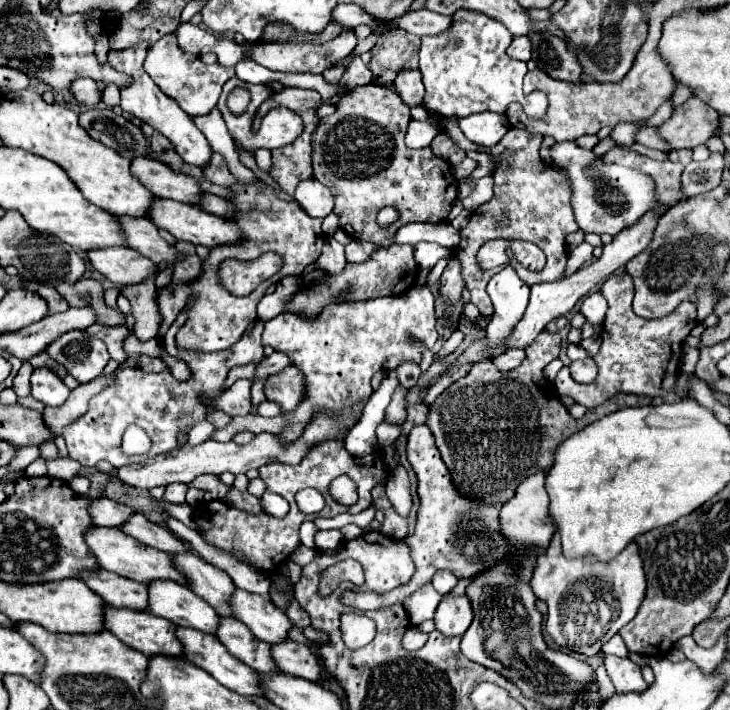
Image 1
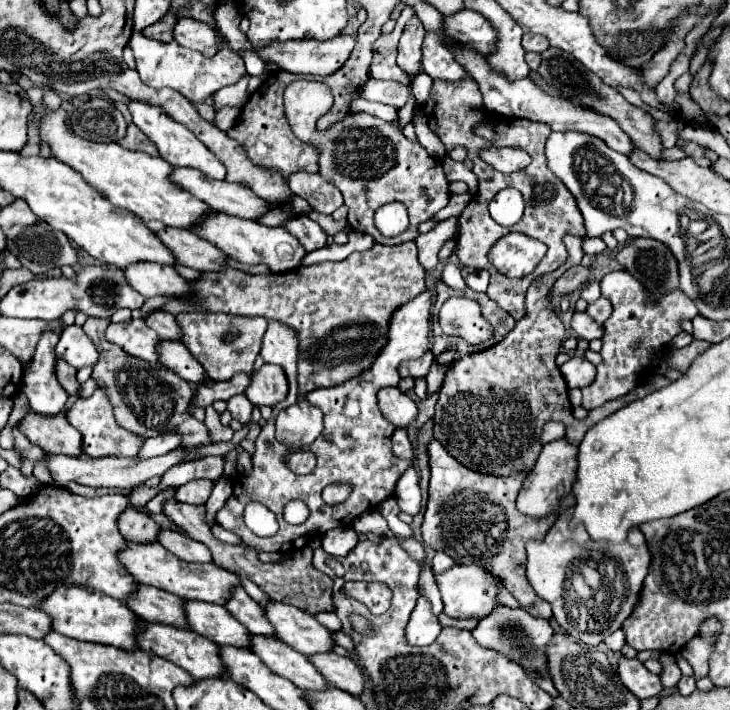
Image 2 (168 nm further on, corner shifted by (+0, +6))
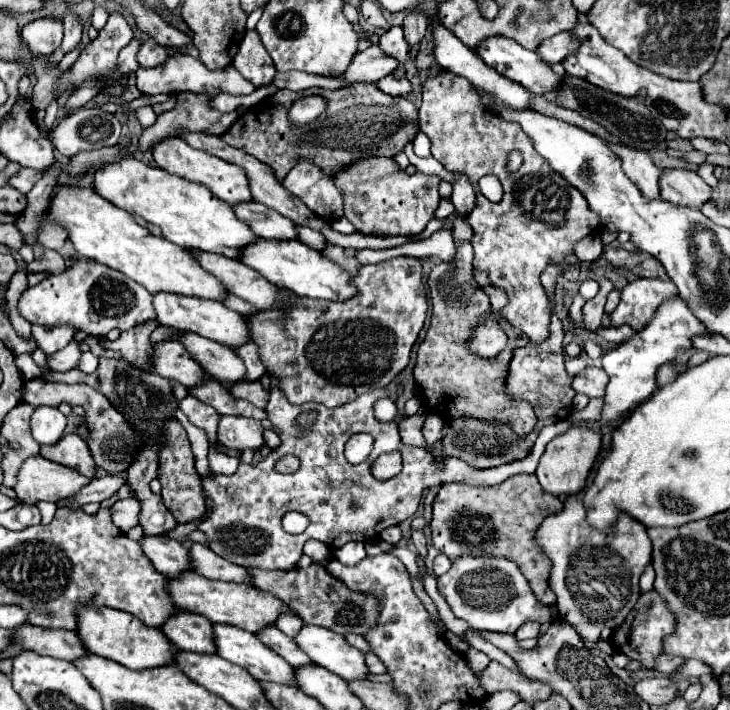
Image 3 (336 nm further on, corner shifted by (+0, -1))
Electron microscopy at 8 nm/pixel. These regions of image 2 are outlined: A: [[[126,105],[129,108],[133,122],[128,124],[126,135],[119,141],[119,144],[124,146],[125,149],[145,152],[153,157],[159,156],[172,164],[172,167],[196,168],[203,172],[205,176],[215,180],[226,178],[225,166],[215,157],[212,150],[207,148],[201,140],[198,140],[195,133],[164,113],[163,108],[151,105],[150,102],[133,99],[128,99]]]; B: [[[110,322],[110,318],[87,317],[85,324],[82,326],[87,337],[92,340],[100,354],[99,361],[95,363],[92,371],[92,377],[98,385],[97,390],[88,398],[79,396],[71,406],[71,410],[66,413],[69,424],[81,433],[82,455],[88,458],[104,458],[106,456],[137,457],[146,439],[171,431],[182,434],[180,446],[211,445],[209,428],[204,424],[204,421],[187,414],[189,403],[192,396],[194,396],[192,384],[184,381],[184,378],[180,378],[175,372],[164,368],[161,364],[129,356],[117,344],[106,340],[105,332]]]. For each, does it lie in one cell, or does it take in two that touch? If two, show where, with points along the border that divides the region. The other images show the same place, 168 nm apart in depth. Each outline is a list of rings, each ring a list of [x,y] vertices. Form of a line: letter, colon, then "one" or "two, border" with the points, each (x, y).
A: two, border (133, 121), (155, 145), (160, 156)
B: two, border (98, 386), (106, 392), (115, 420), (124, 428), (138, 433), (145, 439)

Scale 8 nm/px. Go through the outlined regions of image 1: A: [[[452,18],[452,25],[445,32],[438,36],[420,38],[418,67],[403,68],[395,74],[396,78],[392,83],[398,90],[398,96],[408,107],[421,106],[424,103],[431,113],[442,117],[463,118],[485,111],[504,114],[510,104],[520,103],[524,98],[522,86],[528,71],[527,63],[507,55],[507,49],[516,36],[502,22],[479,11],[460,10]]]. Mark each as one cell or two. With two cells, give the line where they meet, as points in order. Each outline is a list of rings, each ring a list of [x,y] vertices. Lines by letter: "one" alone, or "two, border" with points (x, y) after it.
A: two, border (418, 66), (424, 88), (424, 102)

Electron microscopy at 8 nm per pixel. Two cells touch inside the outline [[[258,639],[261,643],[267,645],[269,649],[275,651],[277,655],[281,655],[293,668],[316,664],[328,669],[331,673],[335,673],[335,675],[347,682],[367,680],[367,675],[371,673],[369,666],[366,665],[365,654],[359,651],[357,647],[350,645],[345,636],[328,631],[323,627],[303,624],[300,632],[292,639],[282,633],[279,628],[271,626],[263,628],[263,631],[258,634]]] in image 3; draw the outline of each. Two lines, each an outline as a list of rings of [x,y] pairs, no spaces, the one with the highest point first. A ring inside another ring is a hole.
[[[303,624],[294,640],[316,665],[328,669],[347,682],[367,680],[367,675],[371,673],[366,665],[365,654],[350,645],[340,633]]]
[[[275,626],[263,628],[258,634],[258,639],[277,655],[281,655],[293,668],[316,664],[299,648],[294,639],[289,638]]]

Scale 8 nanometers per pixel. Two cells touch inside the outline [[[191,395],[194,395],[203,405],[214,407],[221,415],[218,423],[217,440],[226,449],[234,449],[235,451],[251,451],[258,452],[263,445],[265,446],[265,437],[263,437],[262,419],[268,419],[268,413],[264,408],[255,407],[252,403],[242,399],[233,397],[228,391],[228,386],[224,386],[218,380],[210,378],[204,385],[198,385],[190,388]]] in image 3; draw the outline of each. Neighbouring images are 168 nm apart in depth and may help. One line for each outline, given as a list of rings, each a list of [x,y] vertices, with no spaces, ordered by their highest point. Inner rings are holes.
[[[210,378],[204,385],[190,388],[194,395],[203,405],[214,407],[221,416],[241,416],[262,421],[268,419],[268,413],[264,408],[255,407],[252,403],[233,397],[218,380]]]
[[[221,416],[217,440],[228,450],[258,452],[266,444],[263,431],[261,421],[241,416]]]

